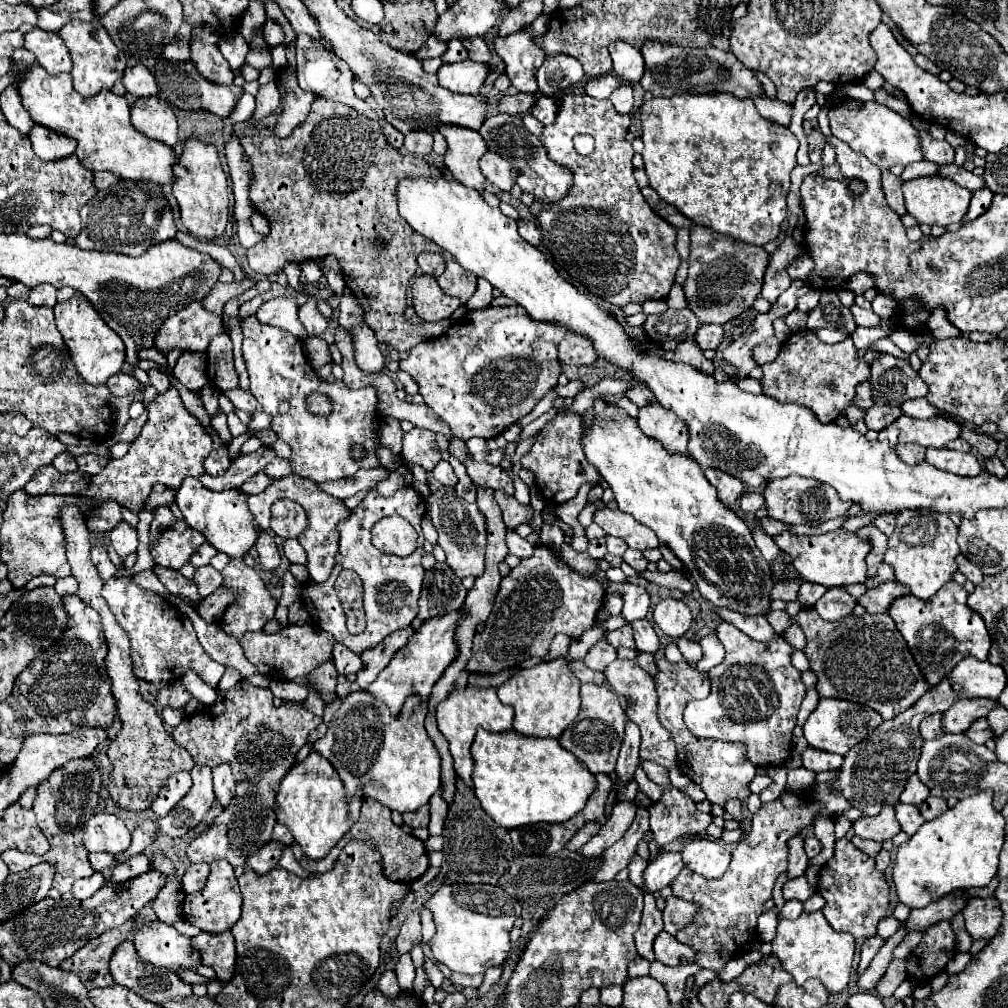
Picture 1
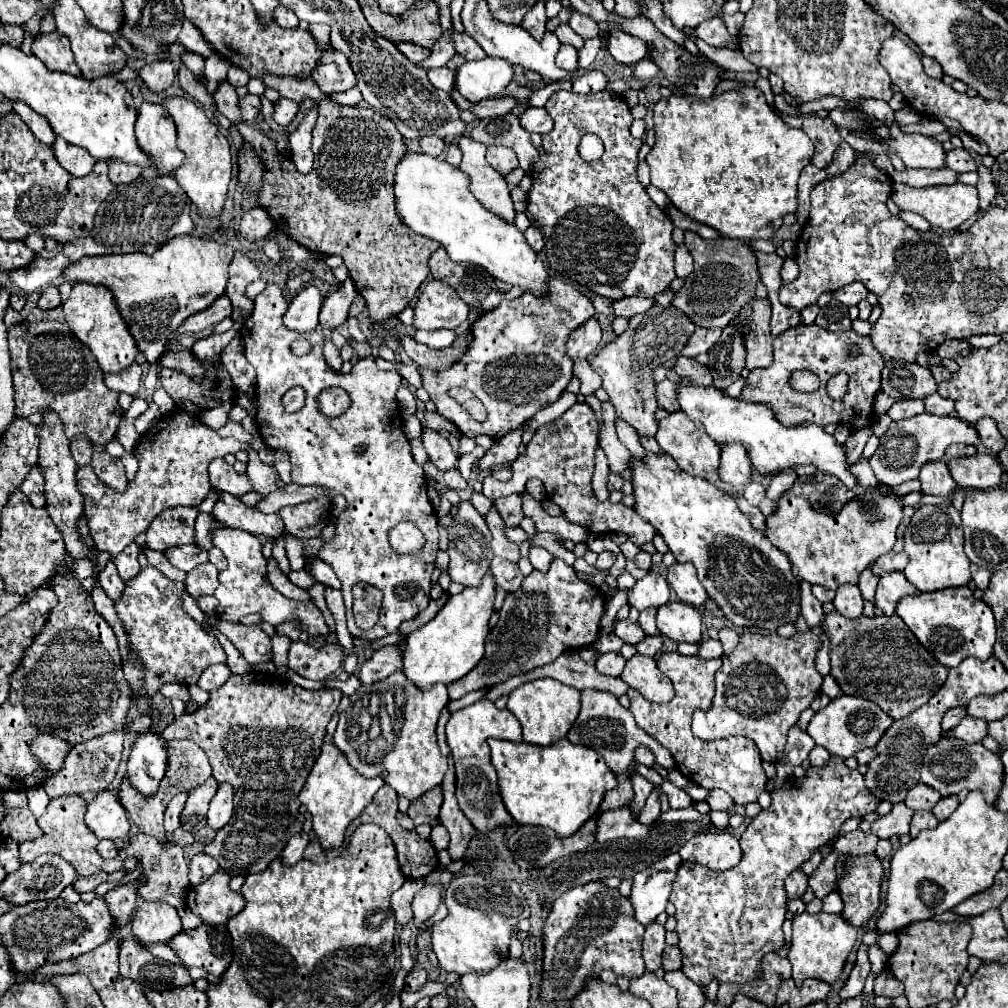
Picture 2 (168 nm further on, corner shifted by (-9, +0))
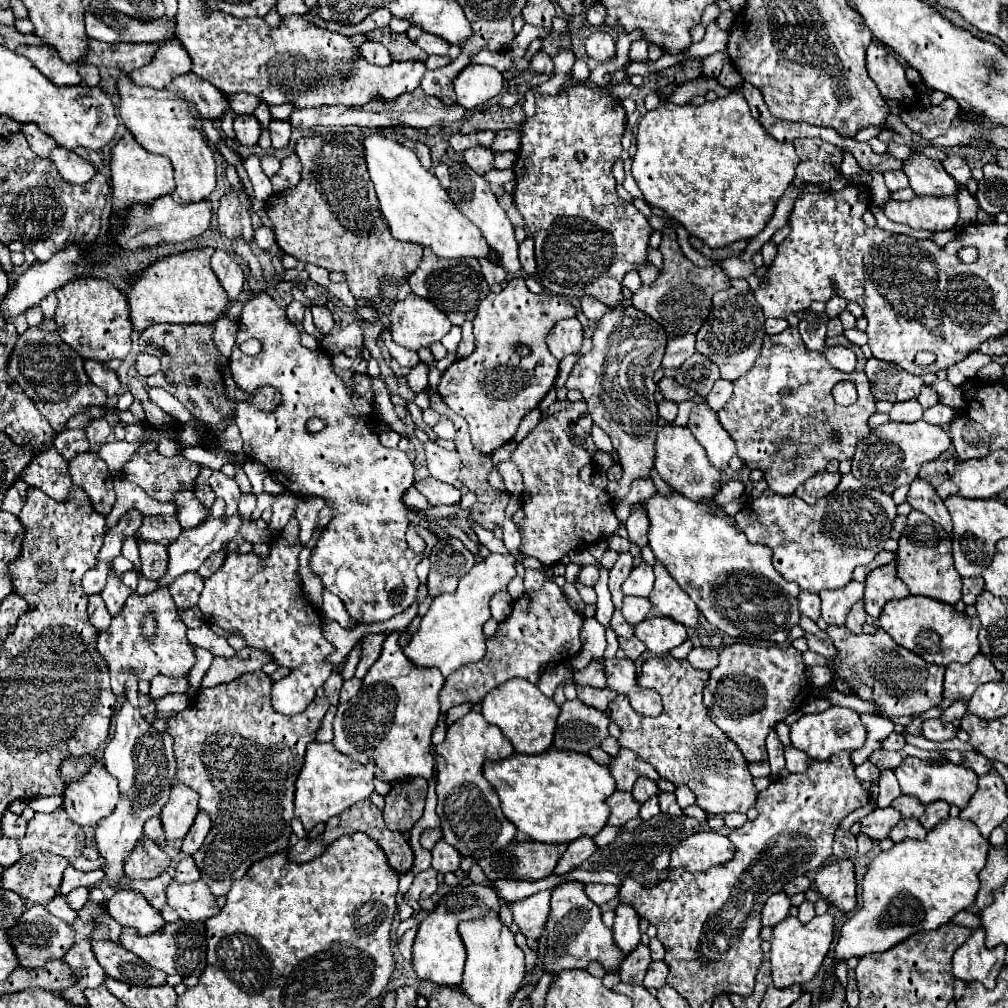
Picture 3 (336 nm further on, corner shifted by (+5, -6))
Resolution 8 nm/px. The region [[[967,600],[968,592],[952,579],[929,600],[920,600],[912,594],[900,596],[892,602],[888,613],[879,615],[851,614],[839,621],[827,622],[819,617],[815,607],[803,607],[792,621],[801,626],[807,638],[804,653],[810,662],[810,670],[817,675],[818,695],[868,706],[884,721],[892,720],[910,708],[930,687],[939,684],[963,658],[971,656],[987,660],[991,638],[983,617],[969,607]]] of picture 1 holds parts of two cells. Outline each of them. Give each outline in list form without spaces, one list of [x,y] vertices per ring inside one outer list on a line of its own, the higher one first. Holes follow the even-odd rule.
[[[952,579],[929,600],[920,600],[908,594],[896,598],[889,607],[889,616],[907,641],[909,650],[930,687],[939,684],[965,657],[987,660],[991,638],[983,617],[969,607],[967,600],[968,592],[963,585]]]
[[[803,607],[792,621],[801,626],[807,638],[804,653],[810,662],[810,670],[817,675],[816,691],[821,698],[849,700],[868,706],[878,712],[885,721],[892,720],[901,712],[905,712],[927,690],[930,690],[929,682],[923,677],[907,641],[897,630],[897,625],[889,613],[879,615],[865,613],[863,616],[851,614],[839,621],[827,622],[819,617],[815,607]]]

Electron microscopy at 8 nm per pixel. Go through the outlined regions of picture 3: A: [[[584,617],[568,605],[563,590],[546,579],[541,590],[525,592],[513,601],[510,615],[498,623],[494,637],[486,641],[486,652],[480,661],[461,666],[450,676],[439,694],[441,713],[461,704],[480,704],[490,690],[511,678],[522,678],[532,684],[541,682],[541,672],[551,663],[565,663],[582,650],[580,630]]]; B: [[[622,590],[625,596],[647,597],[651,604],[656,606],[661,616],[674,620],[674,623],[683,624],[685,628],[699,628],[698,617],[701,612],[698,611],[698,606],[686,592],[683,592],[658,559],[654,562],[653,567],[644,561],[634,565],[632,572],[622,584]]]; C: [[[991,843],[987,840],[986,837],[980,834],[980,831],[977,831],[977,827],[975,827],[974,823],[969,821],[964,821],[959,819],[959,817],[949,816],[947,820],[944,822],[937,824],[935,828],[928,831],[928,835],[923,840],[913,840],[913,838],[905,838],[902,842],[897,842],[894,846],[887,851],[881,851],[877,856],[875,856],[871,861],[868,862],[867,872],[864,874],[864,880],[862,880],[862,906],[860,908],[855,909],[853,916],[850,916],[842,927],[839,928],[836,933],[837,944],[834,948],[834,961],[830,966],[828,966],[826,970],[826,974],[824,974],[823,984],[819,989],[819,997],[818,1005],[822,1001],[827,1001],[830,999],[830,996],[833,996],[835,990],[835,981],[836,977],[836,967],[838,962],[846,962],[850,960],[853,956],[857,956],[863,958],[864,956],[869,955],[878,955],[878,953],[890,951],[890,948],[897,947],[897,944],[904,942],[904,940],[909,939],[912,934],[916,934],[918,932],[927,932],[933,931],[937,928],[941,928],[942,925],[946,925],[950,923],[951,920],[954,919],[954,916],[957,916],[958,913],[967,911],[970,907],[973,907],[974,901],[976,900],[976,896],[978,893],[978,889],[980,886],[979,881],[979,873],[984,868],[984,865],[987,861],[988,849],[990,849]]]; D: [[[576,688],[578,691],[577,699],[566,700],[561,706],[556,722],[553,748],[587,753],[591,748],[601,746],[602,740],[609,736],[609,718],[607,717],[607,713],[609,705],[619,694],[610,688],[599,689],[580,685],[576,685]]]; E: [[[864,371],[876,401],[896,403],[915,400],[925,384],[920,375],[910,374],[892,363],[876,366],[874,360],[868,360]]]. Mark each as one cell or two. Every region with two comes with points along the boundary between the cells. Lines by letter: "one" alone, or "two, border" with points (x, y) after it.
A: one
B: two, border (653, 567), (654, 580), (652, 588), (646, 596)
C: one
D: two, border (577, 699), (592, 707), (606, 713)
E: one

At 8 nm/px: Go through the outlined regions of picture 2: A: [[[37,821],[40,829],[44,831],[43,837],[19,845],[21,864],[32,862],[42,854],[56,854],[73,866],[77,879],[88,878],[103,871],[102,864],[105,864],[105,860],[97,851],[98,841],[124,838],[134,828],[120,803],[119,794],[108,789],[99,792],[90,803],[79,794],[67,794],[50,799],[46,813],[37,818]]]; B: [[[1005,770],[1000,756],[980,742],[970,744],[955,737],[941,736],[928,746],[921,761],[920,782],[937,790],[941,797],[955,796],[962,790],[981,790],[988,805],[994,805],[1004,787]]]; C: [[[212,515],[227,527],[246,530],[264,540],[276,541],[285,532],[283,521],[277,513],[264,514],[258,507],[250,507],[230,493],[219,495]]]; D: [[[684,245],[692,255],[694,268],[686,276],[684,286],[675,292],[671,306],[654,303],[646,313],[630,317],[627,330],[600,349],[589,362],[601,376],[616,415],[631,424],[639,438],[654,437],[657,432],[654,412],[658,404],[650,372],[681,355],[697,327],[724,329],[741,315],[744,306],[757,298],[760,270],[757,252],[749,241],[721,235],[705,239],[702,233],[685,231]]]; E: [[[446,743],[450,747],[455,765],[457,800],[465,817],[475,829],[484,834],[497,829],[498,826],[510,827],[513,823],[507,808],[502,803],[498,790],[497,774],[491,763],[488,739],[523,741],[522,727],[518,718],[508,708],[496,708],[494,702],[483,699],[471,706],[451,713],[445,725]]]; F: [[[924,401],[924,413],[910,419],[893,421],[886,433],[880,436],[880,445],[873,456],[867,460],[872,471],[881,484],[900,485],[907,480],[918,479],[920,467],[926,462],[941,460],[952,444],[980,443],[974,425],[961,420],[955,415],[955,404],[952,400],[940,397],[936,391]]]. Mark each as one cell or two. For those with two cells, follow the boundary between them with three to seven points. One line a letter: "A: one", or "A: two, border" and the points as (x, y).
A: two, border (89, 803), (85, 811), (84, 823), (98, 840)
B: one
C: one
D: two, border (671, 306), (673, 305), (684, 313), (696, 327)
E: one
F: two, border (925, 411), (936, 415), (953, 414)

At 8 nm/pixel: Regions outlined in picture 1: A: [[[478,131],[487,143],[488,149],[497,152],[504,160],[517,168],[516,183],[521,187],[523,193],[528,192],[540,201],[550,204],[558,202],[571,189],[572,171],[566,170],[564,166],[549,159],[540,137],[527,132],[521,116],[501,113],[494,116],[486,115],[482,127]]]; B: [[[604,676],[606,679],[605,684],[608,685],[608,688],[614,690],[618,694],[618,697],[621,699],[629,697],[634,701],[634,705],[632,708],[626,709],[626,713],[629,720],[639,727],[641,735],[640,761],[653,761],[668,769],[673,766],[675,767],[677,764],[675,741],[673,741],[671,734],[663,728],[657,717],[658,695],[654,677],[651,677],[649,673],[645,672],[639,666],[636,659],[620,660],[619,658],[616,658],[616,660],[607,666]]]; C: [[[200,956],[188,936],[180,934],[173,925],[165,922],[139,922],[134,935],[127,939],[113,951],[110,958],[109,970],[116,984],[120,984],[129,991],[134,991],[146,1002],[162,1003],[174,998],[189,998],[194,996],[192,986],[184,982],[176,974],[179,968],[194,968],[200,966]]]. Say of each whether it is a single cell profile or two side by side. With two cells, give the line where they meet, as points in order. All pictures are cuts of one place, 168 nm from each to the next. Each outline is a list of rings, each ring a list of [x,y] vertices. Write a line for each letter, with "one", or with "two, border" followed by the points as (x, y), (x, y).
A: one
B: one
C: two, border (131, 938), (136, 952), (145, 961), (160, 968), (168, 968), (175, 973)

